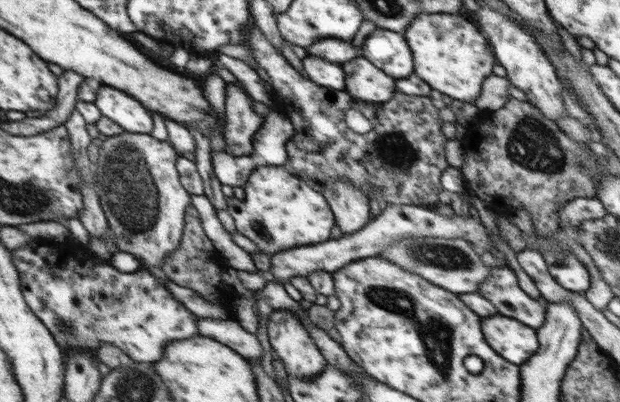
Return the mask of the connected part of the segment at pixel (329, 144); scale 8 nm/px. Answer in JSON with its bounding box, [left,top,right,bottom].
[245,22,450,207]

